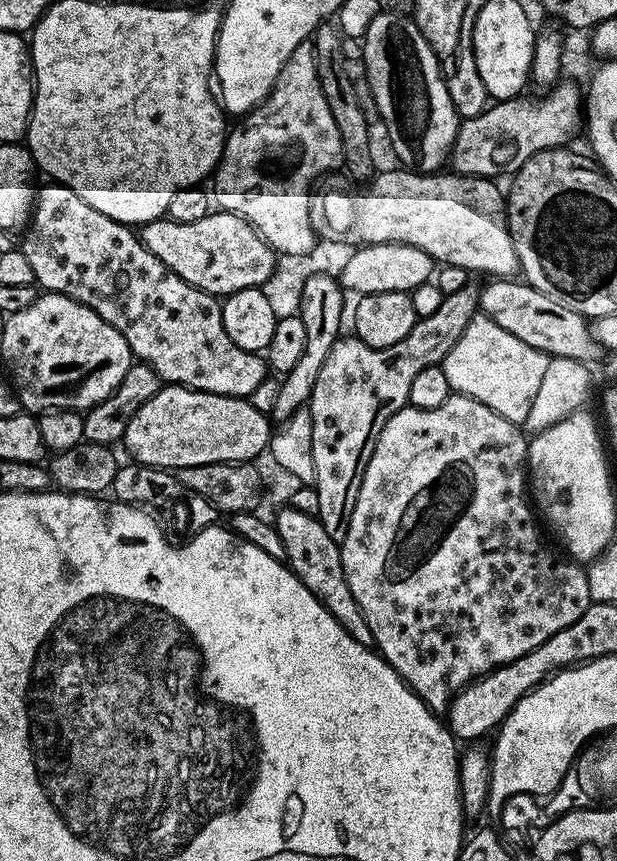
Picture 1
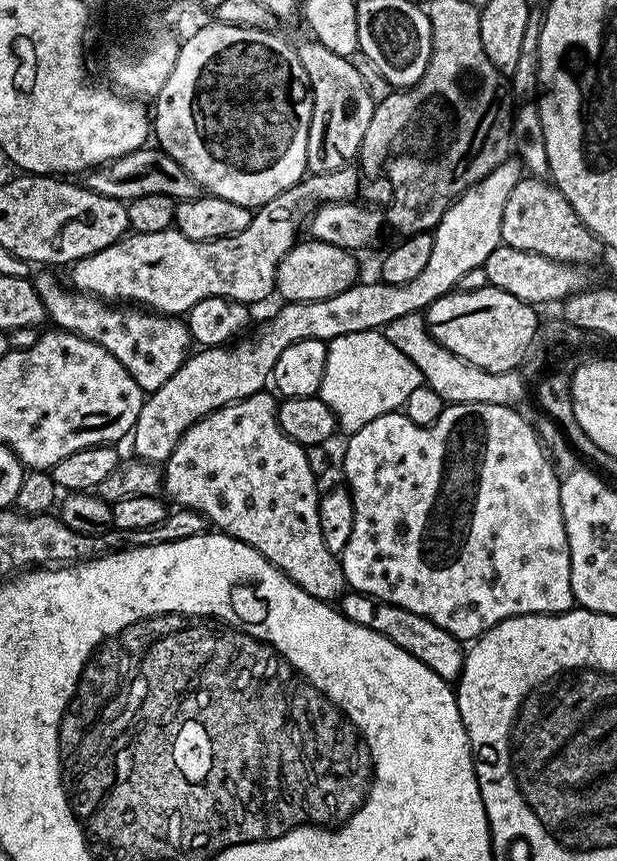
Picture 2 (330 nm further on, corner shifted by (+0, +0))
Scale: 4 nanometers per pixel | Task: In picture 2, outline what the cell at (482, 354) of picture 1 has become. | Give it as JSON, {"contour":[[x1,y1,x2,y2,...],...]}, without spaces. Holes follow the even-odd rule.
{"contour":[[421,313,406,314,406,318,394,318,382,330,384,337,414,366,418,366,423,383,432,388,448,404,493,404,494,406,506,406,516,408,524,400,524,387,526,381,519,371,511,372,487,372,446,350,428,332,428,325]]}

